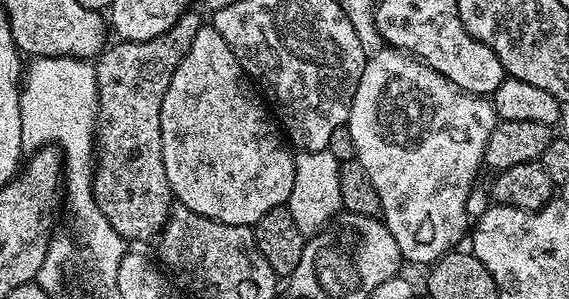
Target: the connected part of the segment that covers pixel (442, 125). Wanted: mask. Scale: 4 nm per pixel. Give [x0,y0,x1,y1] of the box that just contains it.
[348,46,499,265]

